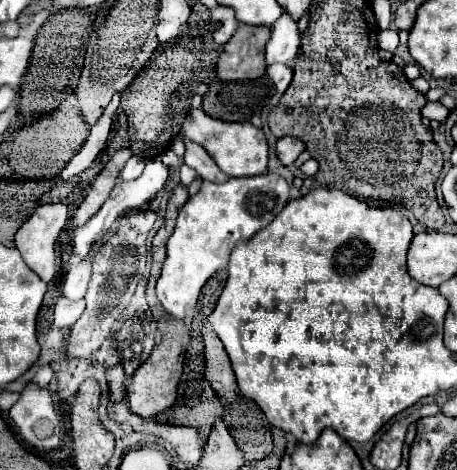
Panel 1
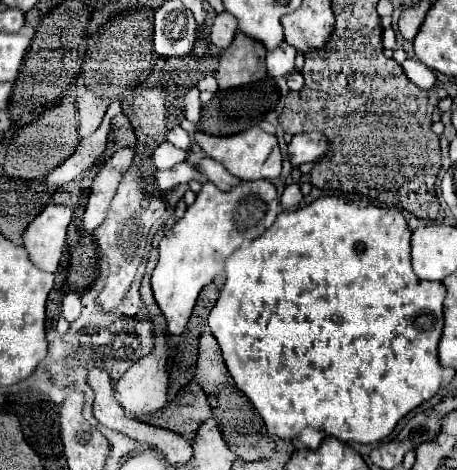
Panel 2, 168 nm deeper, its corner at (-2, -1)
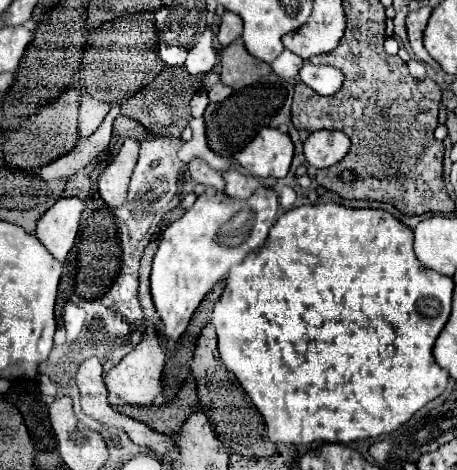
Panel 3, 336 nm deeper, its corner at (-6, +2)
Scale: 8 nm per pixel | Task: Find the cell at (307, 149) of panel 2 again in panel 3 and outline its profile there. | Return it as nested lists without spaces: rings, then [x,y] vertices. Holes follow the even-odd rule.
[[[316,130],[304,142],[304,154],[310,166],[330,168],[350,150],[350,138],[340,130]]]

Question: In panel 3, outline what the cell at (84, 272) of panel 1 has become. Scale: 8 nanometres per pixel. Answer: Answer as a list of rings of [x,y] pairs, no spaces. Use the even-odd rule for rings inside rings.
[[[66,304],[64,308],[64,328],[66,328],[66,342],[74,342],[76,336],[80,334],[82,326],[86,322],[84,310],[80,310],[76,304]]]

